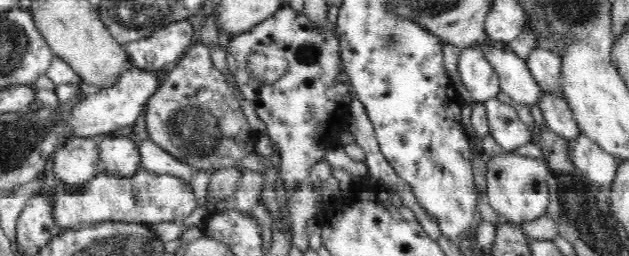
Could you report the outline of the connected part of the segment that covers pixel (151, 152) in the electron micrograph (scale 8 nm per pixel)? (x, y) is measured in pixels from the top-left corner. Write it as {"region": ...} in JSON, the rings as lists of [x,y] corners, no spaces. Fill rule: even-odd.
{"region":[[[151,140],[136,141],[136,148],[140,154],[142,169],[154,173],[175,175],[188,182],[192,181],[195,173],[193,167],[174,158]]]}

